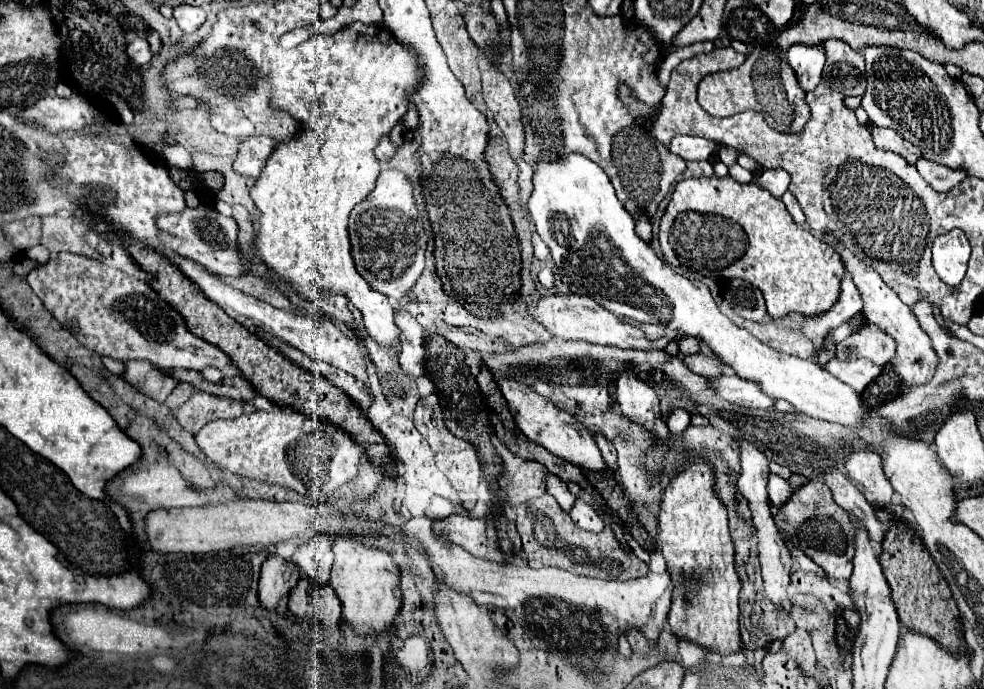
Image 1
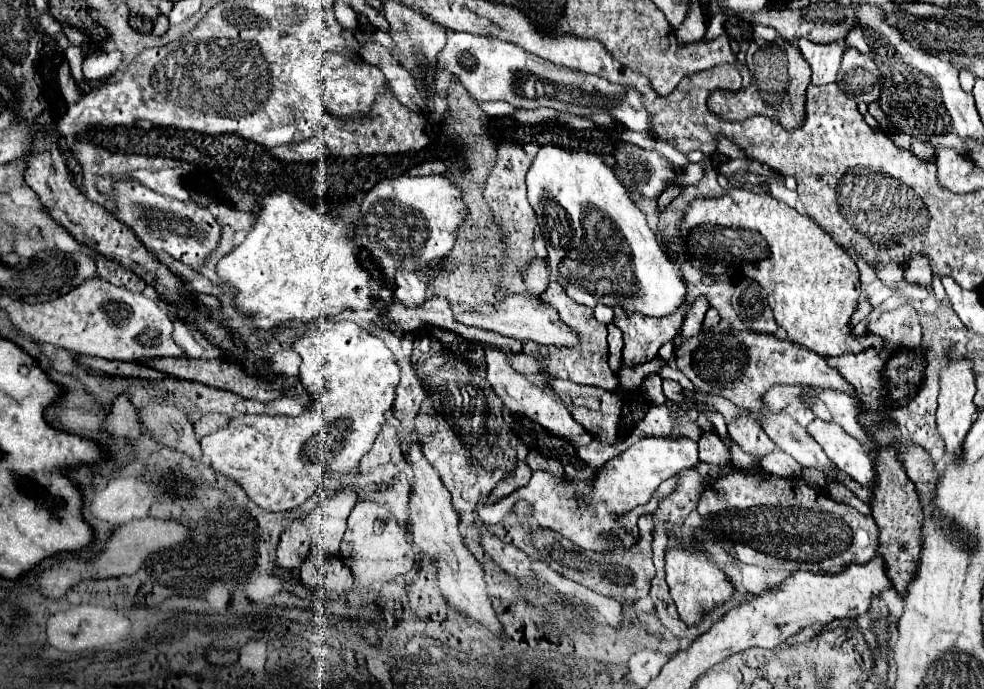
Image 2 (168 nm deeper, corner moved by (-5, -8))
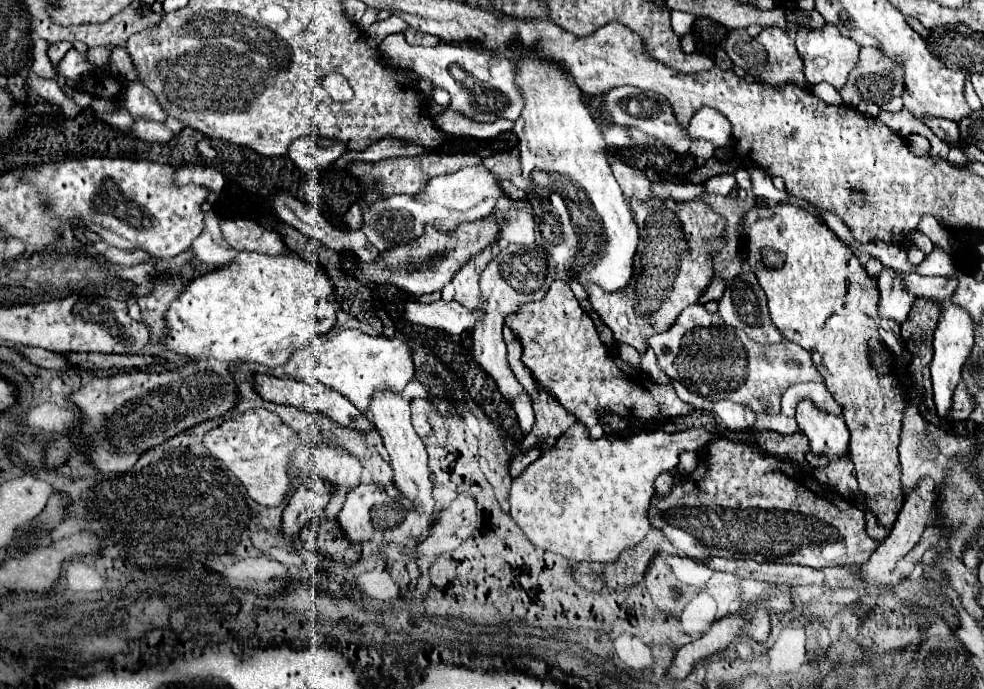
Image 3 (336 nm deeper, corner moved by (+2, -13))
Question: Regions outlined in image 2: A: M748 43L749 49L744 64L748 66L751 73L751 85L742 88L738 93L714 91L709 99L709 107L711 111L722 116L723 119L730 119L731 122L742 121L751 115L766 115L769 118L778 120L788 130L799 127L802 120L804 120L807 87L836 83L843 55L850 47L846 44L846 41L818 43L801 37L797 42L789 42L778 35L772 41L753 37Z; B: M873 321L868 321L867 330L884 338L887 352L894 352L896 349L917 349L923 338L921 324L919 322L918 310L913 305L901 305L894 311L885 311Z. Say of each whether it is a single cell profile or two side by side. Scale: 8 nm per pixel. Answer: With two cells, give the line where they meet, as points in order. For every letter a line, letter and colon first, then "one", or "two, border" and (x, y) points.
A: two, border (797, 42), (799, 51), (811, 70), (810, 84)
B: one

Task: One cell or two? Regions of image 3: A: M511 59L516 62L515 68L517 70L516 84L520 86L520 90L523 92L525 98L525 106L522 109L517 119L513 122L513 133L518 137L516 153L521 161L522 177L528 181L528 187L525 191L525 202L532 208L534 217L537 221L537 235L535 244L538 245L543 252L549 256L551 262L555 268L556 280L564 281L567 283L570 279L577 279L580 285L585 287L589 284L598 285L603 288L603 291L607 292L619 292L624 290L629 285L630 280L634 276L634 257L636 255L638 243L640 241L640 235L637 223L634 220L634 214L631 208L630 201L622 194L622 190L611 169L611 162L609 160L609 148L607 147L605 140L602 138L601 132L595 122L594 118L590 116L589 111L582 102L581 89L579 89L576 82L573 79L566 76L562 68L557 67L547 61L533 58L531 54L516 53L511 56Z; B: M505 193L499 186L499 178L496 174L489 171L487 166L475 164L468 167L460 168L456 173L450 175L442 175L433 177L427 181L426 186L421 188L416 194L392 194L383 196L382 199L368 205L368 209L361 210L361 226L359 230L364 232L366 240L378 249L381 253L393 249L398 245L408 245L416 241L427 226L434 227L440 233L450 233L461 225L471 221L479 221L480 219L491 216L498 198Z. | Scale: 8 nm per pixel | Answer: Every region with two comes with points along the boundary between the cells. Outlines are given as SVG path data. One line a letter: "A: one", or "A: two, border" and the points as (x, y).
A: one
B: one

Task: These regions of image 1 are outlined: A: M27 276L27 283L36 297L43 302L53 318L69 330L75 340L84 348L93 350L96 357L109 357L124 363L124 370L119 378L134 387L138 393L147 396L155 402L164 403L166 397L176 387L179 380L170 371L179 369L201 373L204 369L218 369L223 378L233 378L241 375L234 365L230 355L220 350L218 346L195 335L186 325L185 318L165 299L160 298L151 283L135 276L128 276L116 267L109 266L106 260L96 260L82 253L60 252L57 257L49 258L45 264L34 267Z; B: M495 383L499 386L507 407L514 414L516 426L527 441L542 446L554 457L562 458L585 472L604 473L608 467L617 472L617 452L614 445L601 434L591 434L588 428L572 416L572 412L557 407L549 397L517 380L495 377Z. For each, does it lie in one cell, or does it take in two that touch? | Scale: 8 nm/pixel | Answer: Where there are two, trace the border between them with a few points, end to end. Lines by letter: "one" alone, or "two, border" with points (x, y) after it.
A: two, border (124, 363), (128, 360), (146, 360), (169, 373)
B: two, border (593, 435), (592, 437), (597, 448), (608, 466)

